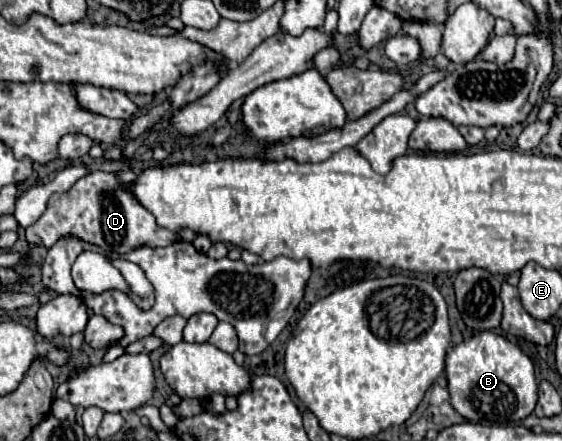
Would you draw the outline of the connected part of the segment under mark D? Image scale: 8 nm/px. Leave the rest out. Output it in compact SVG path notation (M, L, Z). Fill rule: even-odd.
M91 172L77 180L69 192L53 194L45 214L27 228L27 242L51 248L63 236L79 236L85 242L101 246L105 252L131 252L141 246L169 246L177 236L157 226L153 214L145 210L135 196L121 186L113 172Z

